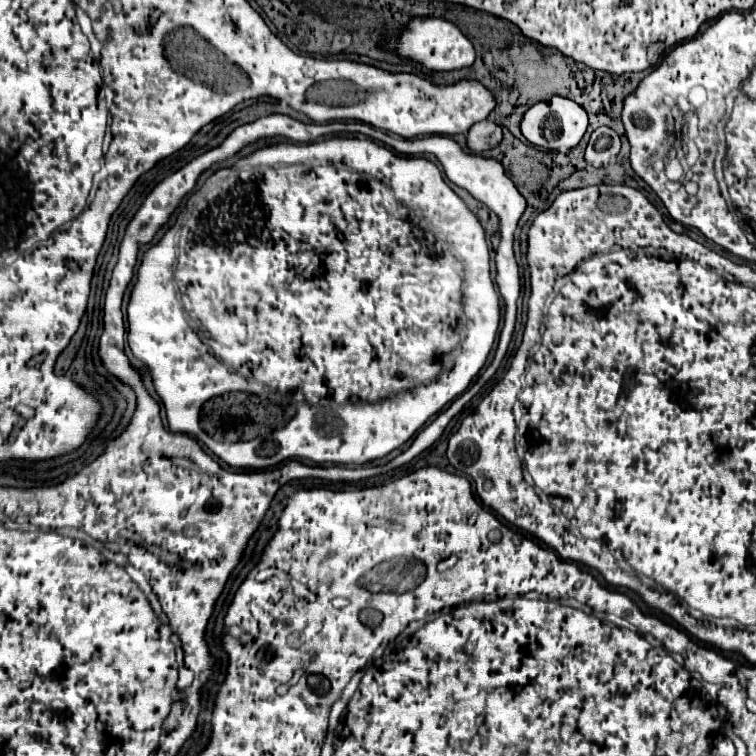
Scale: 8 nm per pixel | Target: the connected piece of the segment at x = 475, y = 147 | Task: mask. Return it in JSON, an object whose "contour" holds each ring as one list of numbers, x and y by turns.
{"contour":[[490,120,478,122,468,130,468,150,474,154,498,146,500,140,502,140,502,128]]}

